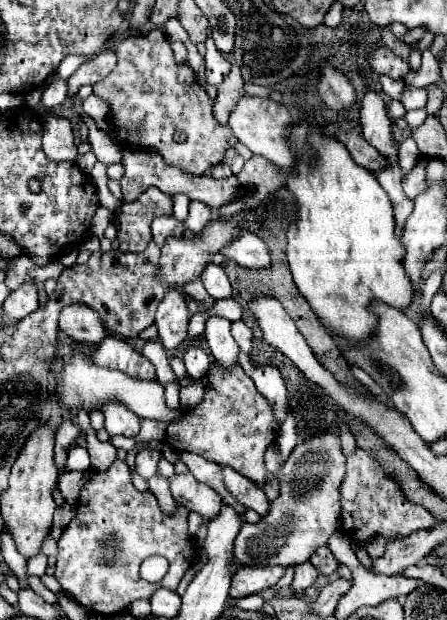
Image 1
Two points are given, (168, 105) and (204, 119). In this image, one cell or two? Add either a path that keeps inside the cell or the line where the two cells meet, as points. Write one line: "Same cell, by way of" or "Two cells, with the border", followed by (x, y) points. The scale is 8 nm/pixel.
Same cell, by way of (187, 126)

